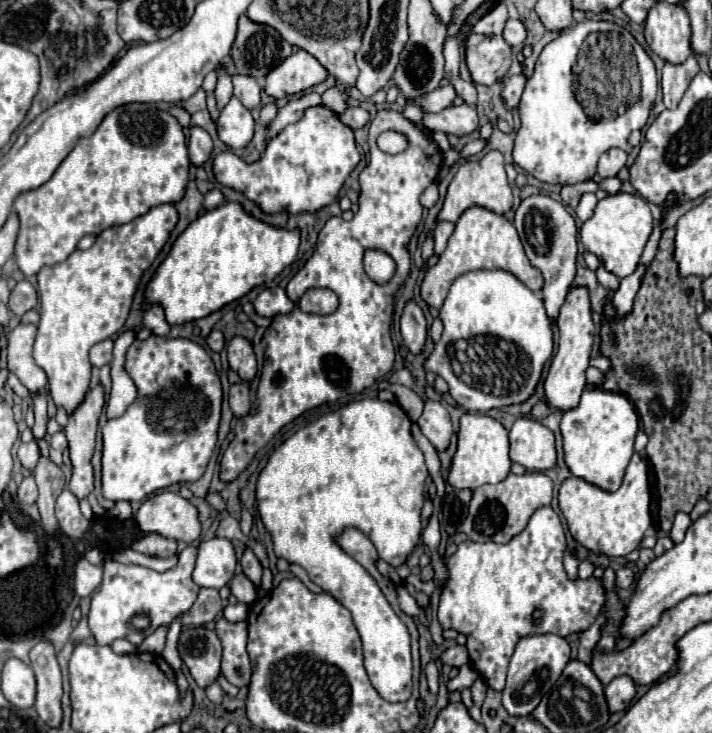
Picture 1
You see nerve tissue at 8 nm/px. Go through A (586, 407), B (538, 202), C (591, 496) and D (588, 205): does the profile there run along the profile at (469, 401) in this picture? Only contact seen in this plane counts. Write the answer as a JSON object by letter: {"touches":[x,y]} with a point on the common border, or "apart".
{"A":"apart","B":{"touches":[545,308]},"C":"apart","D":"apart"}

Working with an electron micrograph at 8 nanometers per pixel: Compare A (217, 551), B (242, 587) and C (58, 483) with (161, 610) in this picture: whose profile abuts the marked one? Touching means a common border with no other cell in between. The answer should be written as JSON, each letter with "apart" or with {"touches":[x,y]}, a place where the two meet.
{"A":{"touches":[193,568]},"B":"apart","C":"apart"}

